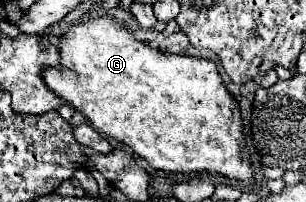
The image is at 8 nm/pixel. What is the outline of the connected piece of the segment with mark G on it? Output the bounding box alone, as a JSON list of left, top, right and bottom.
[43,16,253,186]

